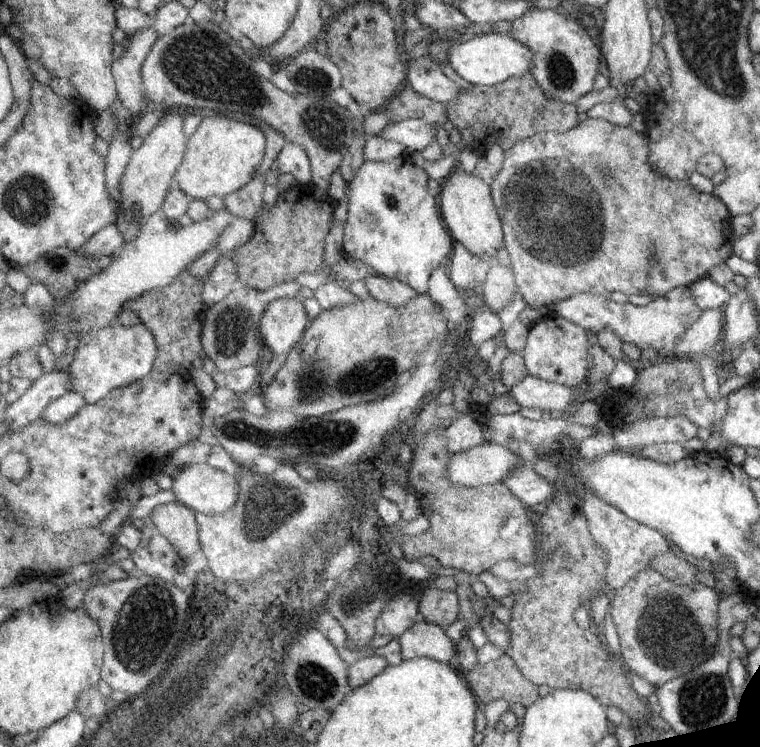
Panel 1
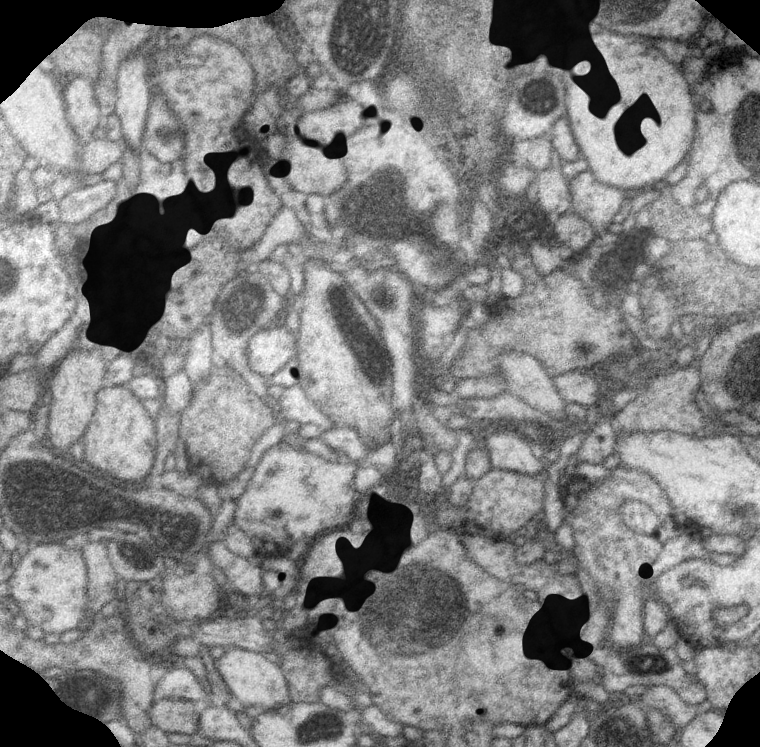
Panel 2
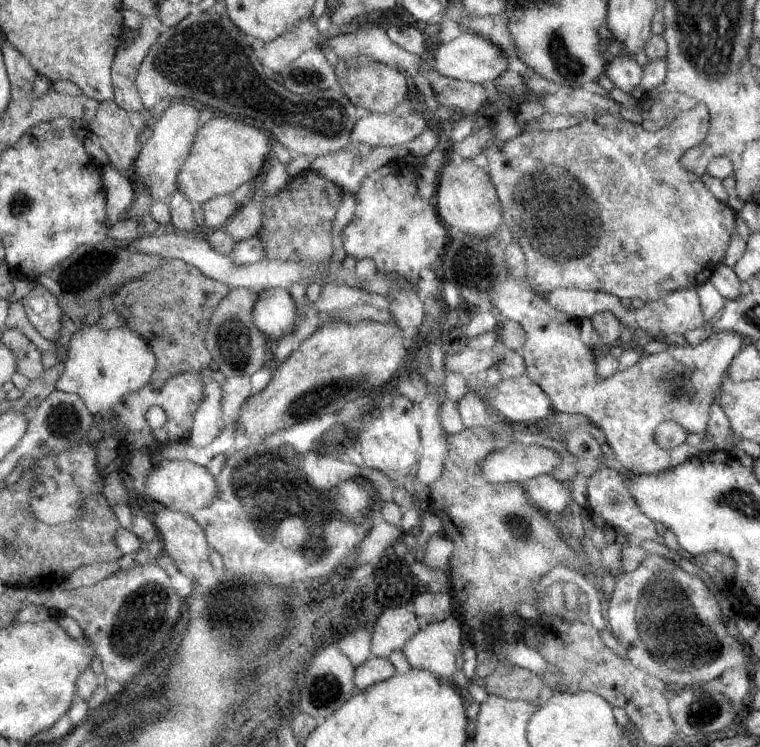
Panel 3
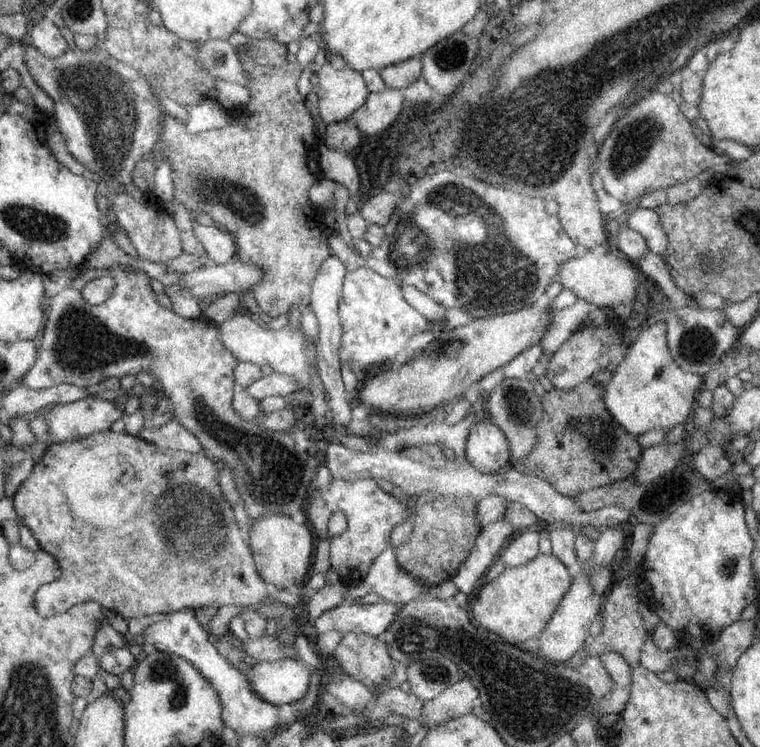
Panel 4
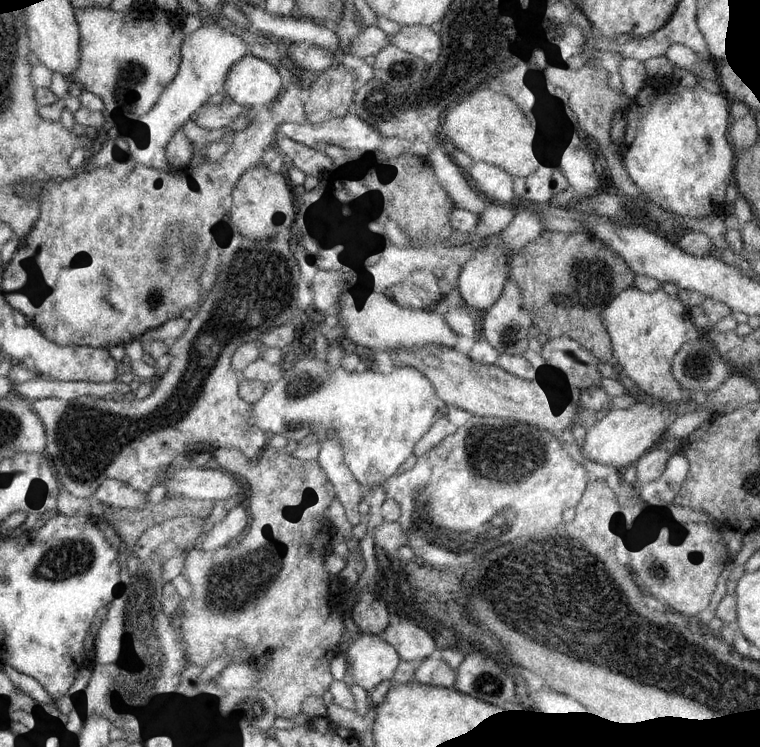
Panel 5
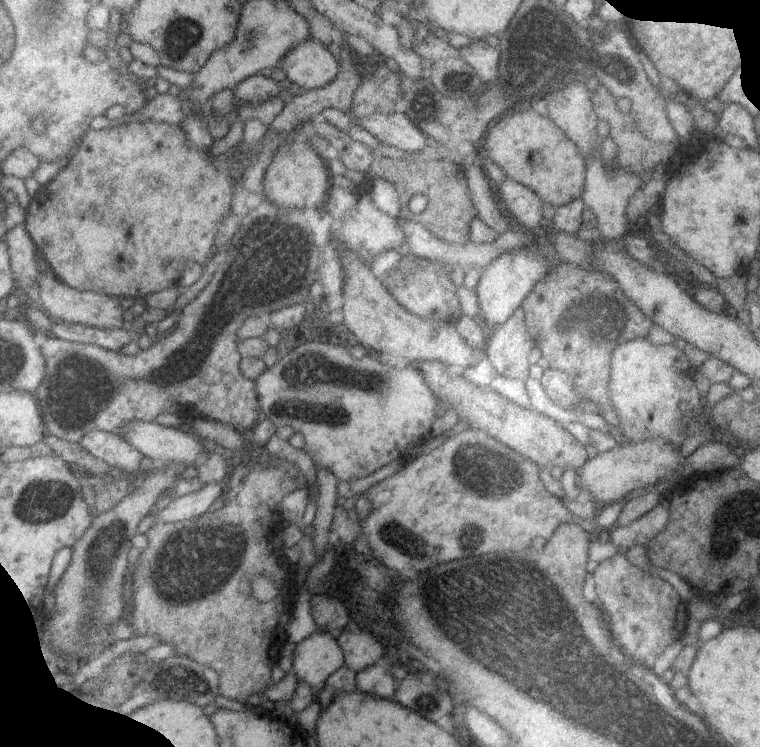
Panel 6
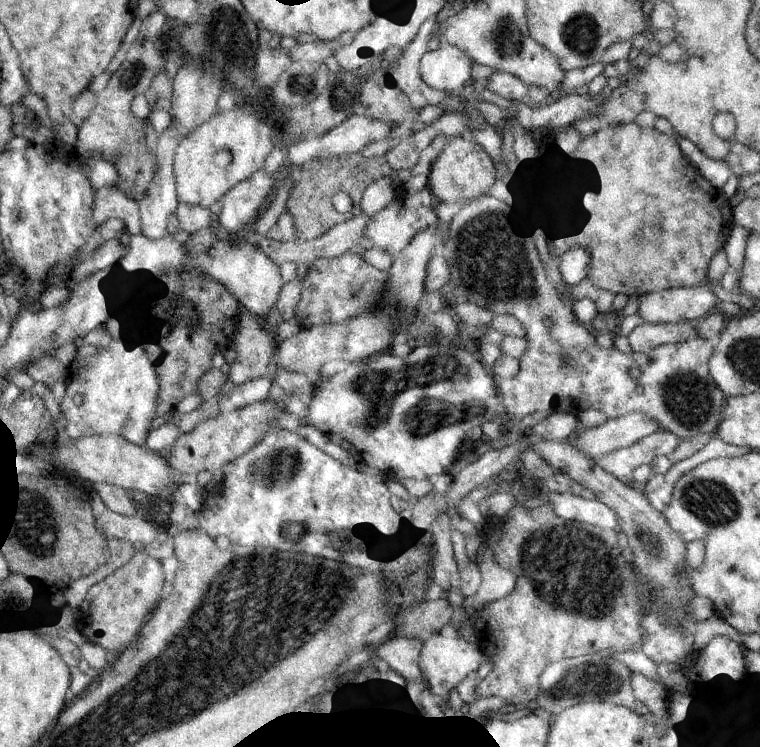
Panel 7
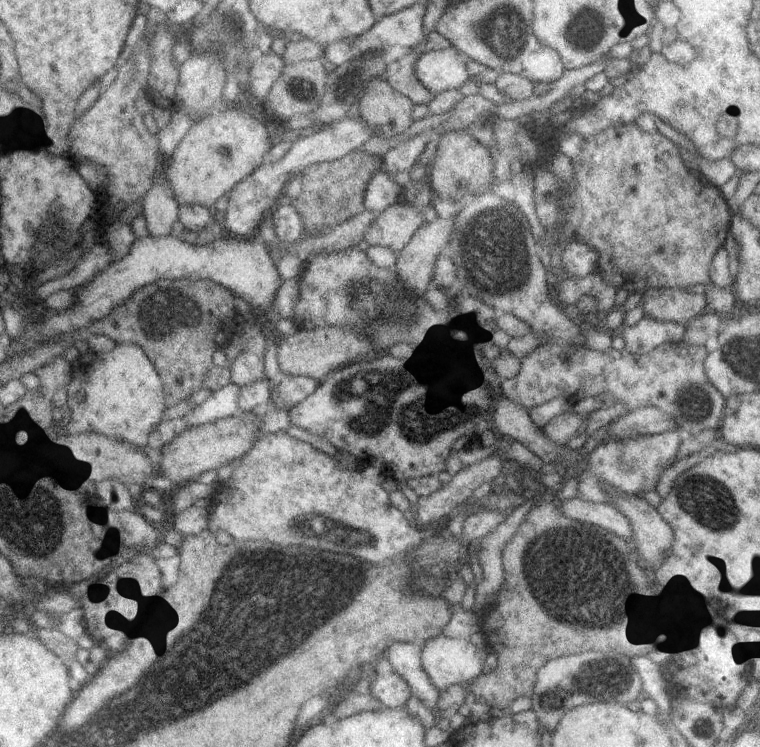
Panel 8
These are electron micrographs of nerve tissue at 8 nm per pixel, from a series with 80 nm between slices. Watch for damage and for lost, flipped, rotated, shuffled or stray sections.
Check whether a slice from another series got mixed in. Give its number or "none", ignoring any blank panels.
none

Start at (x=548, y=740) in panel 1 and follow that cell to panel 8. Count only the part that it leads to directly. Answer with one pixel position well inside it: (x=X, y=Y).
(x=604, y=746)

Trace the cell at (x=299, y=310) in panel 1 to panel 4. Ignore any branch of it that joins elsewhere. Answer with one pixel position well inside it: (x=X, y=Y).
(x=487, y=449)

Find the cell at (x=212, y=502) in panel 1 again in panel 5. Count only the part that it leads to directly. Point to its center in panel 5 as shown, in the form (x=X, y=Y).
(x=619, y=439)

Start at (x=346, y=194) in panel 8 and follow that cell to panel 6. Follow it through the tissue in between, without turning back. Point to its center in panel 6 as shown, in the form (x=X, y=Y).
(x=450, y=210)

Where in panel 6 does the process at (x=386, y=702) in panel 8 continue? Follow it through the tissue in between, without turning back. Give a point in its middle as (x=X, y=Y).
(x=378, y=681)

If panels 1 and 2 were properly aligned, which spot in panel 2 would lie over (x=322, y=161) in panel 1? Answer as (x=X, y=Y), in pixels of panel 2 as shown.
(x=199, y=499)

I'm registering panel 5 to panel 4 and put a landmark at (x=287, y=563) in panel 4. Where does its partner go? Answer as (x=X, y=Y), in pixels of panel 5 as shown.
(x=266, y=196)

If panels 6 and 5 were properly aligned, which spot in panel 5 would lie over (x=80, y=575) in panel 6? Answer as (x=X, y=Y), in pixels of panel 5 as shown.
(x=121, y=626)

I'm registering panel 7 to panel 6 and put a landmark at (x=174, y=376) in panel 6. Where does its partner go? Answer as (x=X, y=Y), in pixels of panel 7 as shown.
(x=585, y=376)

